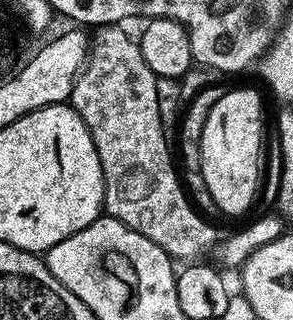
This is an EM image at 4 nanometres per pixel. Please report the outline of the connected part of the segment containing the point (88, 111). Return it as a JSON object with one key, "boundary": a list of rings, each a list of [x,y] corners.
{"boundary":[[[111,25],[99,27],[93,32],[86,66],[79,71],[78,78],[74,81],[68,103],[84,121],[96,145],[102,175],[106,178],[105,214],[136,229],[136,233],[148,237],[148,241],[156,241],[156,245],[160,245],[160,249],[167,251],[175,260],[194,261],[197,260],[194,259],[197,255],[202,255],[205,251],[207,254],[219,242],[220,234],[212,224],[202,220],[205,218],[196,210],[184,187],[182,191],[171,144],[170,147],[166,144],[168,131],[163,127],[160,117],[160,101],[156,93],[158,76],[152,73],[152,69],[148,69],[148,65],[144,65],[144,53],[140,53],[137,38],[133,34],[130,36],[126,29],[122,25]]]}

